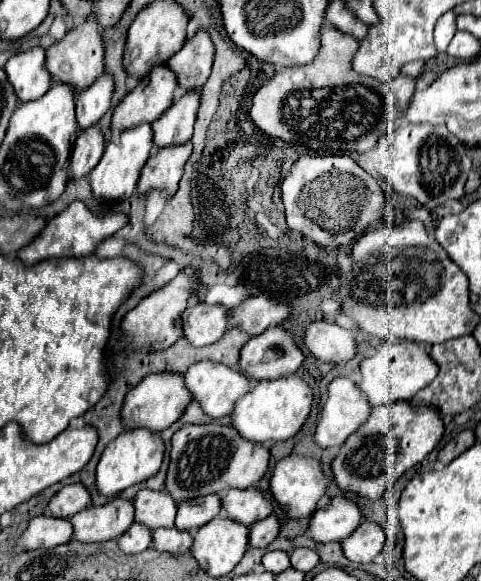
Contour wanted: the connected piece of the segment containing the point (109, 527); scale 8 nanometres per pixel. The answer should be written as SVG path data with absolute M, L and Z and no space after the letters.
M112 498L108 504L90 506L70 518L78 542L114 540L134 524L134 504L128 498Z

